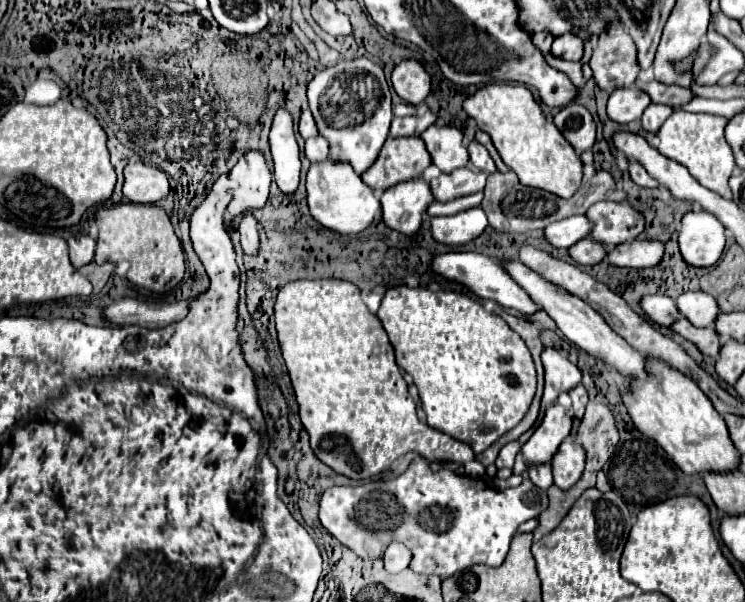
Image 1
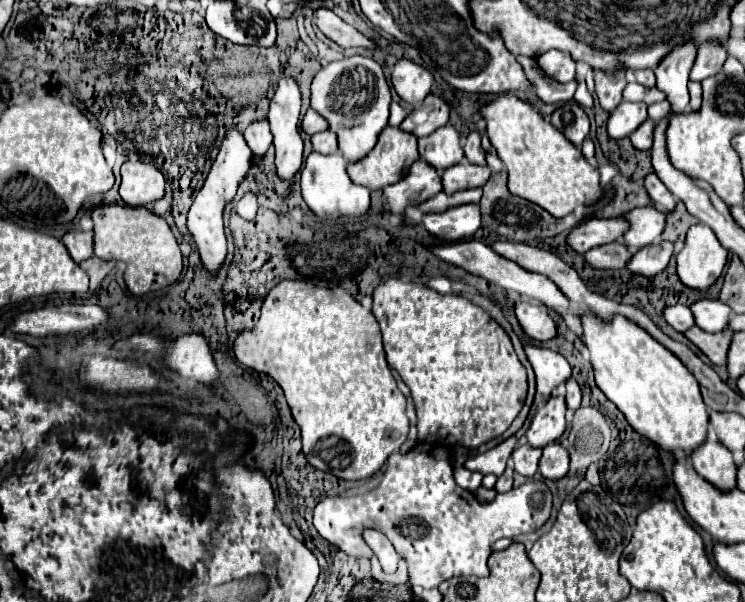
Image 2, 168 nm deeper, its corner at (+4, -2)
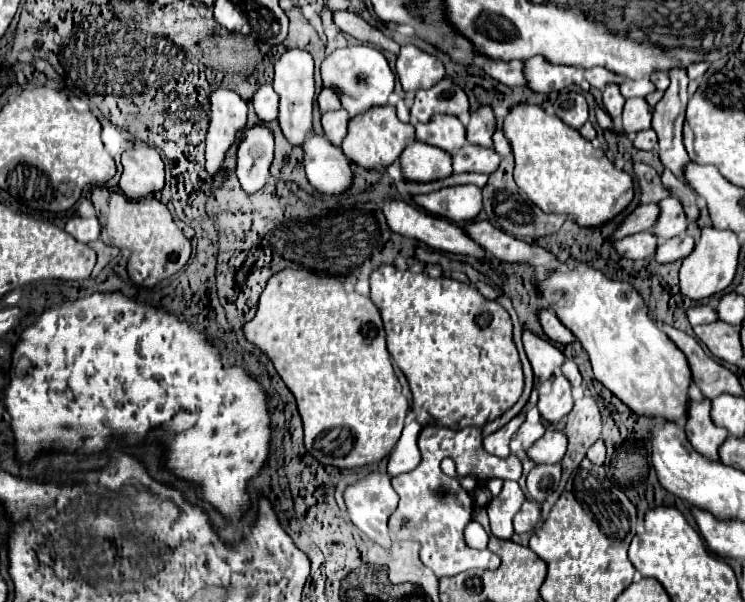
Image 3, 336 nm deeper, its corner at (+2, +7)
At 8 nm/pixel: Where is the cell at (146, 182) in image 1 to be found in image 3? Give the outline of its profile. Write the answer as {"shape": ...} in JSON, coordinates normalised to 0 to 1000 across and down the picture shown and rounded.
{"shape":[[[197,241],[173,248],[165,254],[162,271],[165,291],[160,297],[160,311],[173,331],[187,331],[219,314],[221,274],[208,248]]]}

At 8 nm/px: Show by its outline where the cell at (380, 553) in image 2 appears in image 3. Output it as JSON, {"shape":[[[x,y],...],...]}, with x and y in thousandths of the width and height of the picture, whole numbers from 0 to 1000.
{"shape":[[[495,786],[493,792],[487,792],[485,799],[468,806],[463,812],[463,839],[466,839],[466,852],[471,869],[487,882],[495,895],[501,895],[506,905],[525,912],[525,895],[522,895],[522,882],[519,882],[519,862],[525,855],[525,849],[530,849],[533,842],[533,819],[525,809],[525,799],[519,789],[511,786]]]}

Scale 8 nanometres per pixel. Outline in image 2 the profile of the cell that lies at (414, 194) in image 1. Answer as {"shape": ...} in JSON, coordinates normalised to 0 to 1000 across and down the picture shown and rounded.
{"shape":[[[562,262],[533,306],[517,309],[514,322],[522,336],[525,352],[538,355],[546,342],[565,339],[568,332],[576,332],[592,316],[595,316],[595,306],[587,282]]]}

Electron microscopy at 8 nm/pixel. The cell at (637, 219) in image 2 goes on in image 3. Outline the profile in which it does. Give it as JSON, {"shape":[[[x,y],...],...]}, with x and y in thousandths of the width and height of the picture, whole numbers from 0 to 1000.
{"shape":[[[893,327],[882,341],[885,341],[885,360],[882,370],[877,374],[877,390],[882,394],[885,404],[890,404],[893,397],[917,387],[922,380],[922,364],[914,337],[906,327]]]}

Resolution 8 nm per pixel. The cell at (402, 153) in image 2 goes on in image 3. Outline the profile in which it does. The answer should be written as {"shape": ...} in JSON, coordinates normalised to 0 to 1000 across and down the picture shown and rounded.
{"shape":[[[503,178],[503,184],[493,184],[493,191],[482,191],[482,198],[468,201],[468,221],[460,231],[460,254],[487,281],[522,277],[533,267],[533,261],[546,244],[546,234],[557,231],[557,211],[552,204],[538,204],[530,191],[530,178]]]}

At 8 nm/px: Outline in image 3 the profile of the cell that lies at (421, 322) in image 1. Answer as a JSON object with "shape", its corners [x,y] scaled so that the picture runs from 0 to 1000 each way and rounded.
{"shape":[[[511,440],[498,453],[498,497],[514,527],[519,580],[549,633],[557,673],[554,683],[562,706],[573,709],[581,699],[608,696],[613,699],[613,709],[630,699],[638,699],[638,709],[648,709],[697,666],[705,643],[702,610],[689,570],[683,520],[670,503],[646,493],[643,483],[627,470],[536,450],[528,440]]]}

